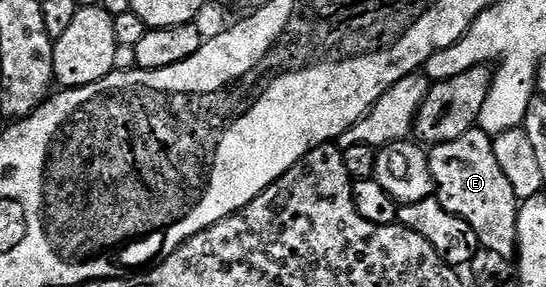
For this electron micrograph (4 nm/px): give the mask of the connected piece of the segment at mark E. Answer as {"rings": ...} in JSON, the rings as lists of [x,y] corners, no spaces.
{"rings":[[[475,127],[455,138],[455,142],[432,145],[428,153],[435,195],[443,210],[466,220],[471,230],[475,230],[486,253],[494,252],[512,261],[517,254],[519,201],[515,190],[511,190],[511,182],[503,175],[503,169],[495,159],[493,137]]]}

